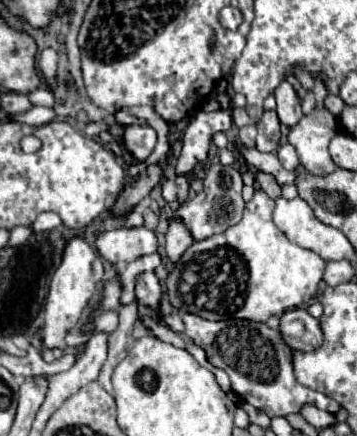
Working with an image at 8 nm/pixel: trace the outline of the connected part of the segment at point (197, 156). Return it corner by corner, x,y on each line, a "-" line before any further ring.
216,110
216,112
198,112
184,130
182,136
182,152
176,160
176,186
178,186
178,200
184,202
188,198
188,174
208,160
208,150
212,144
212,136
216,132
226,132
232,126
230,112

